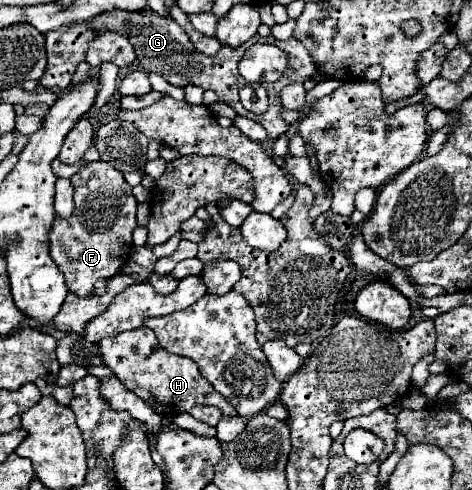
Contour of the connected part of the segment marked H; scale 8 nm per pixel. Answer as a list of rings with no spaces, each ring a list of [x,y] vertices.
[[[146,326],[100,340],[100,350],[106,366],[116,374],[116,378],[162,416],[176,416],[198,404],[216,406],[222,410],[222,414],[238,416],[234,406],[200,376],[194,360],[186,356],[174,356],[164,350]]]

